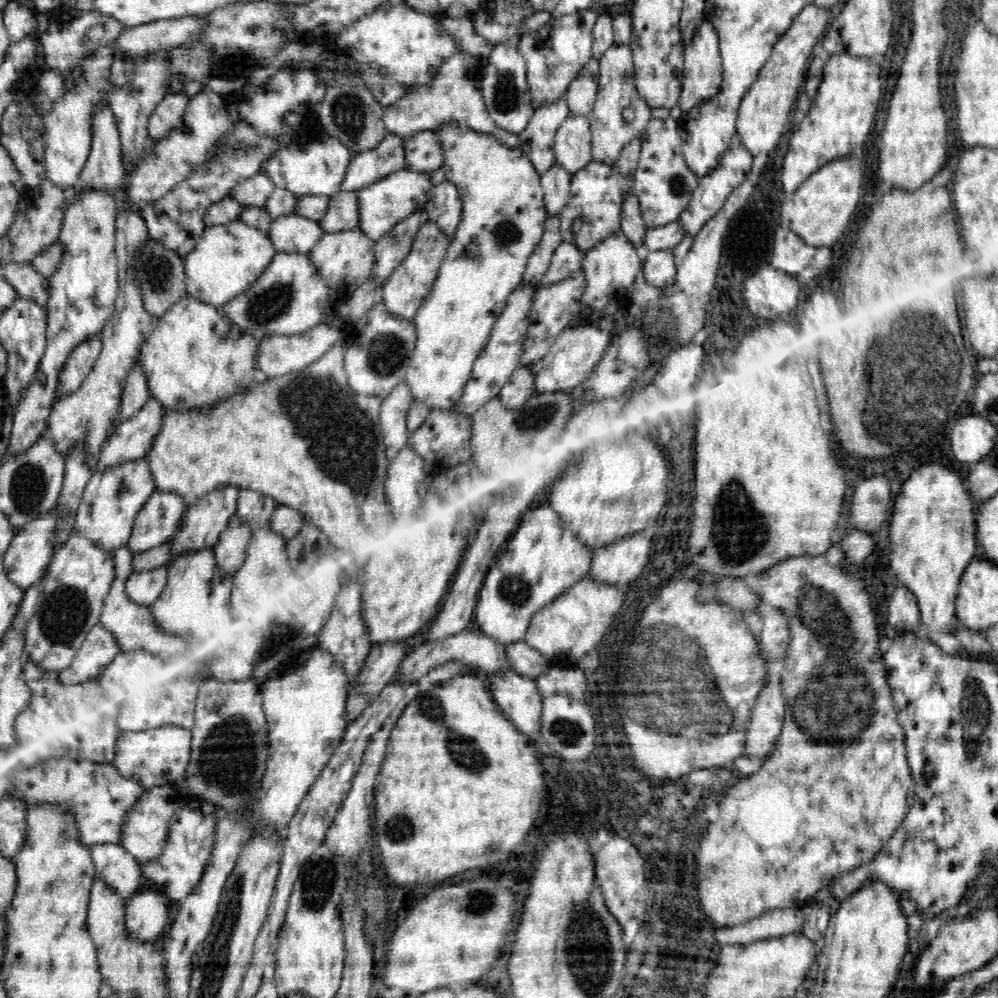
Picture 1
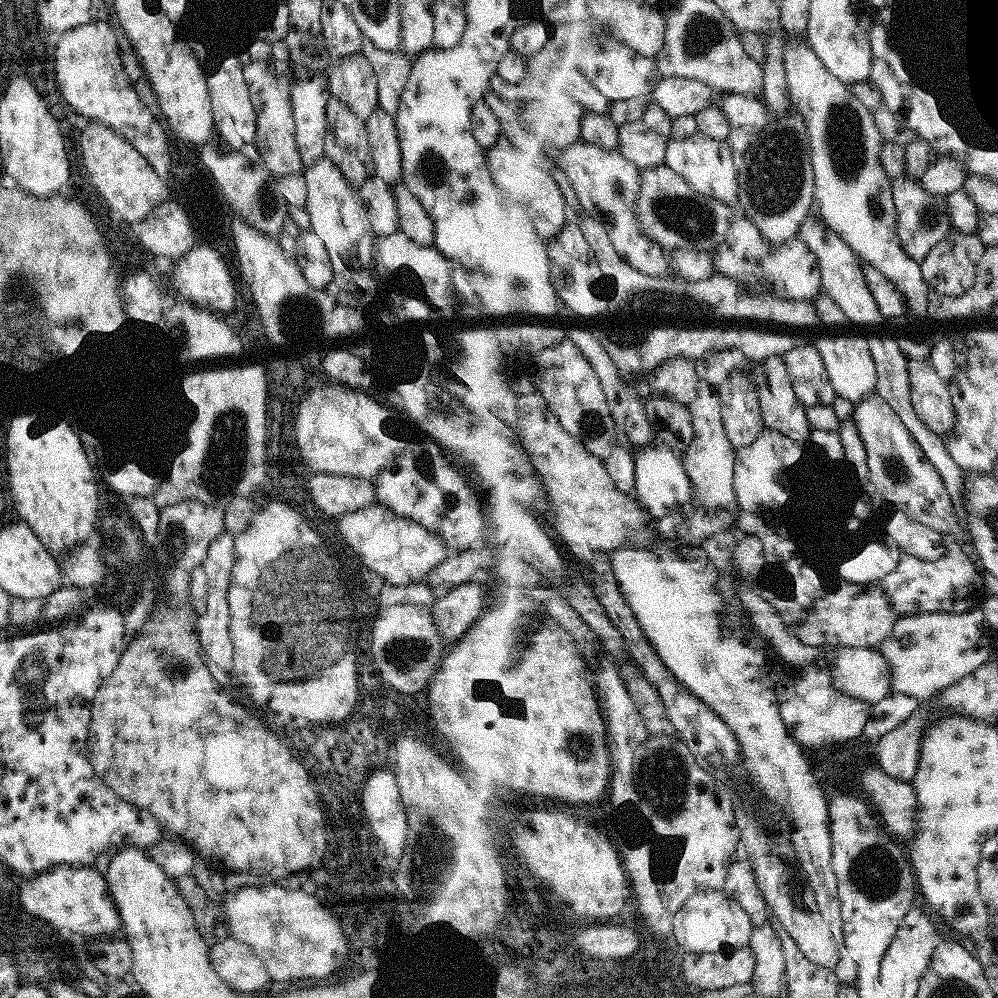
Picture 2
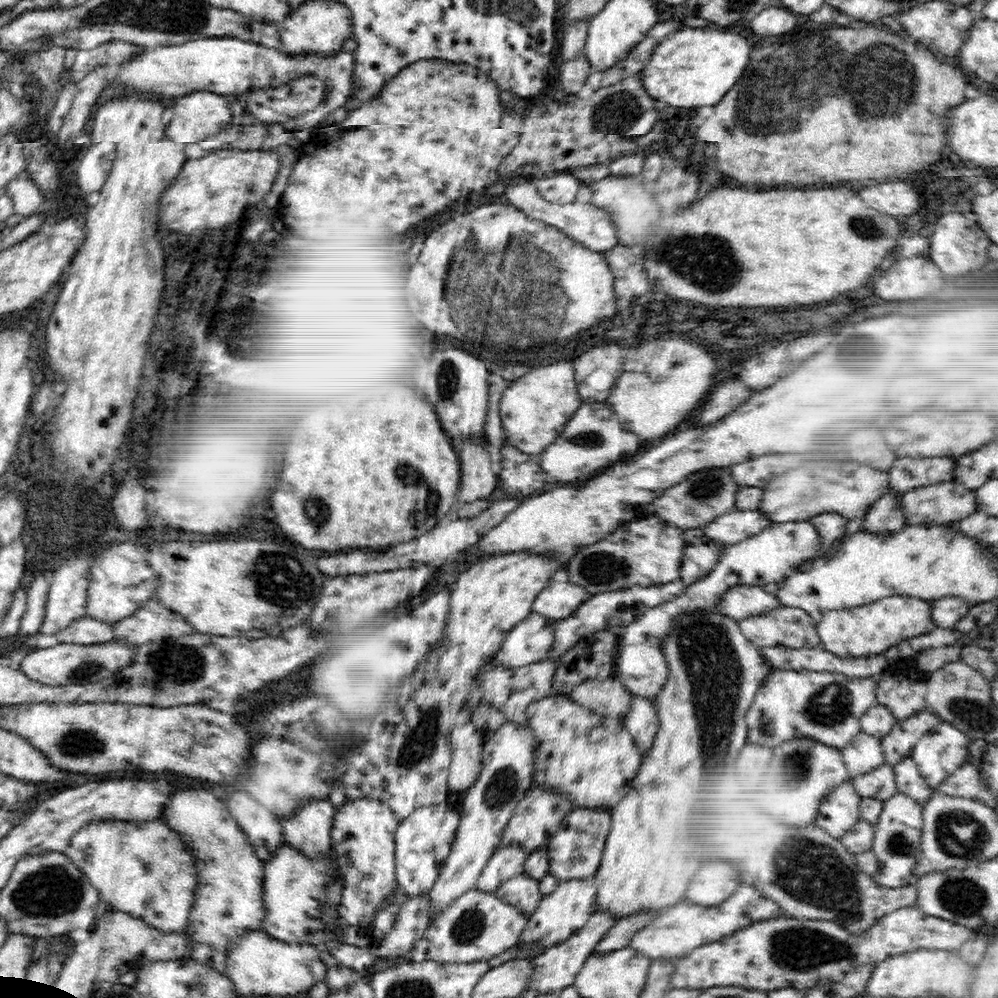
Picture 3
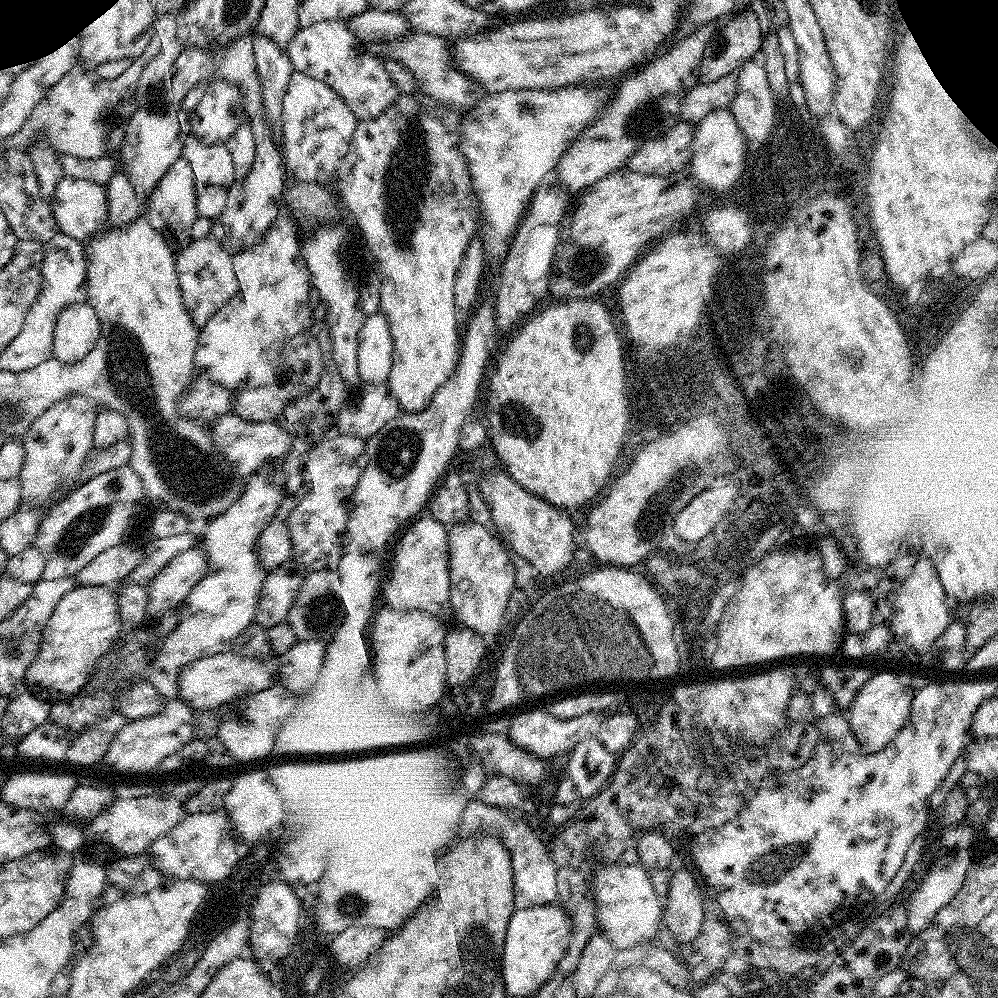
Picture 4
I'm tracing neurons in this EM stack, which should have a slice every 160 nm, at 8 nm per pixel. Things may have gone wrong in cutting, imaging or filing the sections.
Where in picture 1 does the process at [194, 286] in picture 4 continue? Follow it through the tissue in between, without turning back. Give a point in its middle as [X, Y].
[155, 523]

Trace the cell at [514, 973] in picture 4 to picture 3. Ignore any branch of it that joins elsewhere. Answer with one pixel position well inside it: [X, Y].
[690, 68]

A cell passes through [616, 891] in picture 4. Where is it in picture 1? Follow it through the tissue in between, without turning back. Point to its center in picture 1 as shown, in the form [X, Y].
[984, 591]

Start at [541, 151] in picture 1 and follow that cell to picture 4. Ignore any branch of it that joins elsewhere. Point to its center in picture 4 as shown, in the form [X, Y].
[86, 750]

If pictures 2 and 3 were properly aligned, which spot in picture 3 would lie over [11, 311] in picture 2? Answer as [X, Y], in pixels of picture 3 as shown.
[861, 66]

